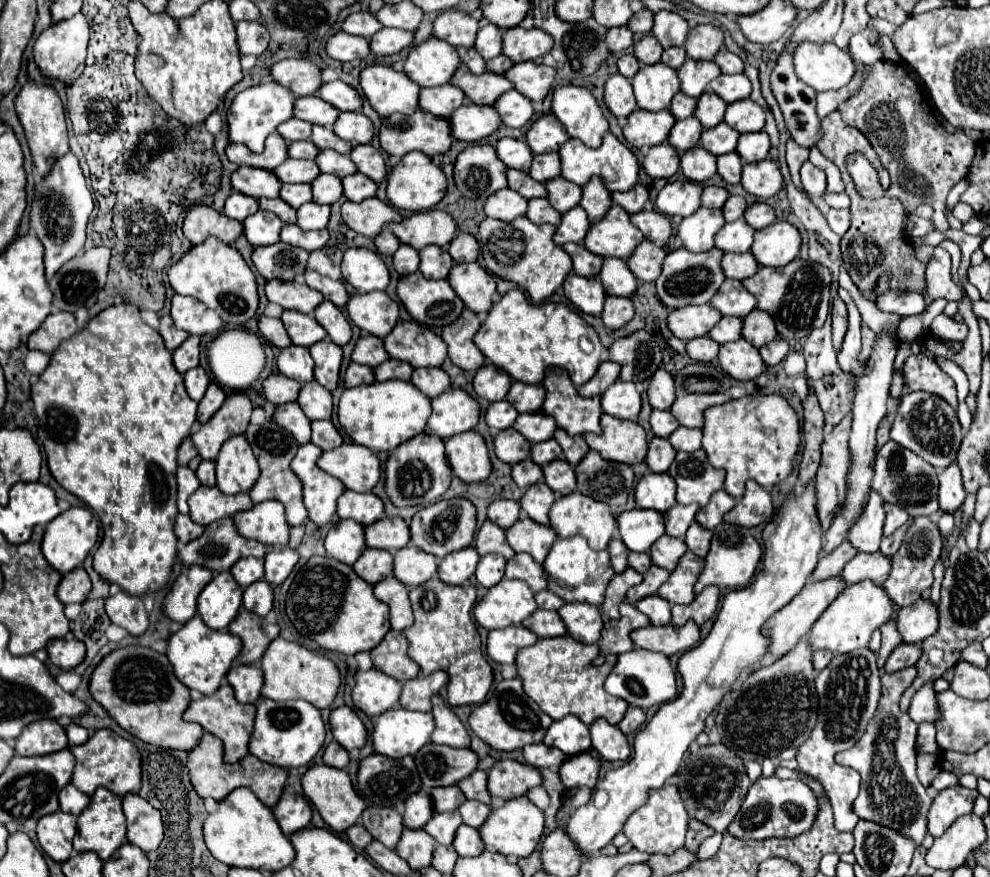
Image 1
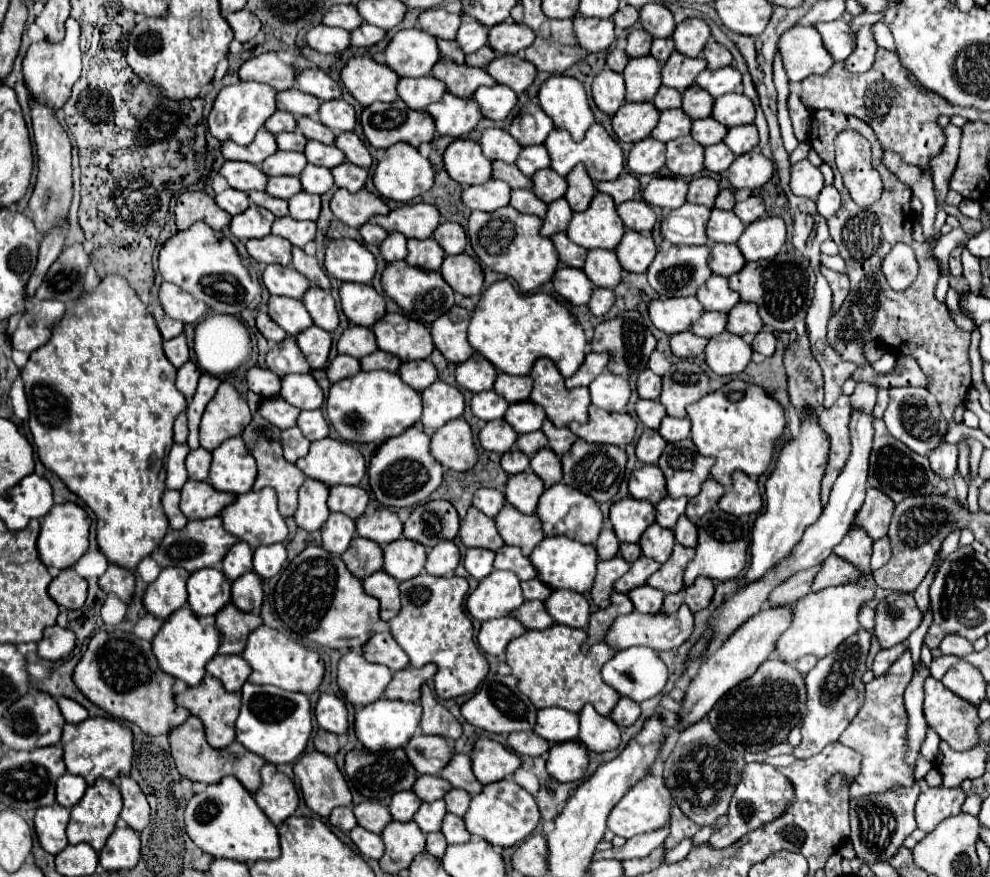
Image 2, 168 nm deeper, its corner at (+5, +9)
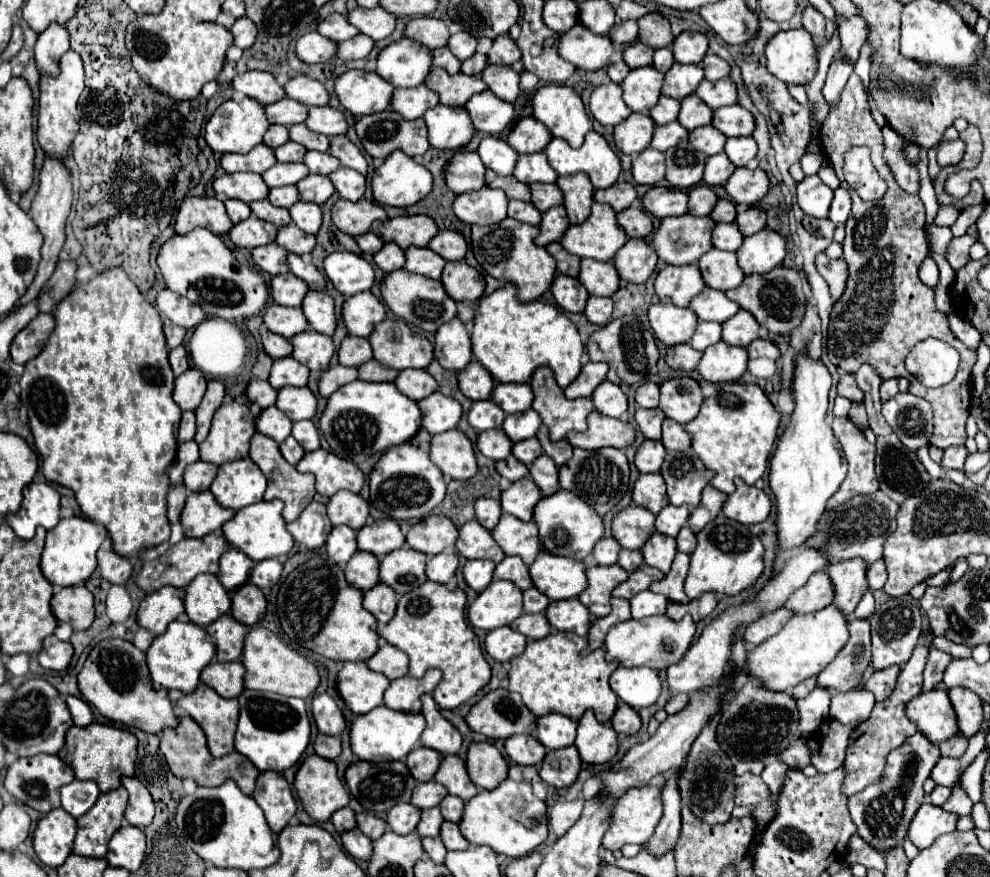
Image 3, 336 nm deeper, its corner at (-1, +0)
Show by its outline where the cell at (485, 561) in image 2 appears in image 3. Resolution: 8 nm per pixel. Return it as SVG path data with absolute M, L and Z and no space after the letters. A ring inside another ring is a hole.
M468 561L464 565L464 579L468 583L468 587L472 587L474 591L482 591L486 589L492 579L494 579L494 569L496 569L496 563L494 561Z

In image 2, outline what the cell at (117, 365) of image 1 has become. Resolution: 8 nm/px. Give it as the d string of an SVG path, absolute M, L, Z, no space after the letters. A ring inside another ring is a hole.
M120 274L104 276L92 292L78 298L74 306L66 308L64 318L52 328L50 340L30 354L26 366L22 368L20 378L24 380L24 392L26 392L28 406L30 406L28 426L30 426L30 432L34 436L34 442L38 446L40 462L48 470L52 470L68 486L68 490L74 492L76 496L80 496L86 502L86 506L96 514L96 540L98 540L100 550L106 554L108 562L120 564L122 568L128 568L128 570L134 570L144 556L152 554L152 550L156 548L156 544L164 538L164 534L168 530L168 520L166 520L164 510L162 510L162 494L166 490L164 462L168 456L168 448L172 448L174 418L178 416L178 412L186 410L186 398L174 386L176 368L172 368L172 364L168 364L168 358L162 352L162 336L158 332L158 326L156 326L152 314L148 312L148 306L142 304L142 300L136 296L134 288L124 280L124 276L120 276Z

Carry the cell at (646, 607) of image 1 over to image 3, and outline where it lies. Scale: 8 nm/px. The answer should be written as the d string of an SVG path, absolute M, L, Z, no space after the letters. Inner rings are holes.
M642 591L630 599L630 605L632 605L632 617L644 619L644 617L666 613L668 599L662 595L654 595L652 591Z

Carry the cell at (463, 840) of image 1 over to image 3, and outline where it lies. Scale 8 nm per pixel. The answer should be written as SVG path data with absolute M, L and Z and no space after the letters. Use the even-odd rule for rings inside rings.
M444 821L442 823L442 829L440 829L440 837L446 845L448 851L462 851L462 849L468 849L470 843L466 841L466 837L462 837L460 833L460 827L452 821Z

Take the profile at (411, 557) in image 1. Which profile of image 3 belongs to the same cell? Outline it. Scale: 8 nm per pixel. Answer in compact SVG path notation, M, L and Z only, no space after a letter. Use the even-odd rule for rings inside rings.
M410 547L392 551L380 563L380 581L404 595L426 583L426 559L424 553Z

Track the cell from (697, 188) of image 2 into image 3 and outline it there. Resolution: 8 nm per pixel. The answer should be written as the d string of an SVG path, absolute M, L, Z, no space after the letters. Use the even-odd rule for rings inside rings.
M706 185L690 189L688 197L690 197L690 201L688 201L688 213L696 215L696 217L710 215L712 209L714 209L714 205L718 203L718 195L710 187L706 187Z

